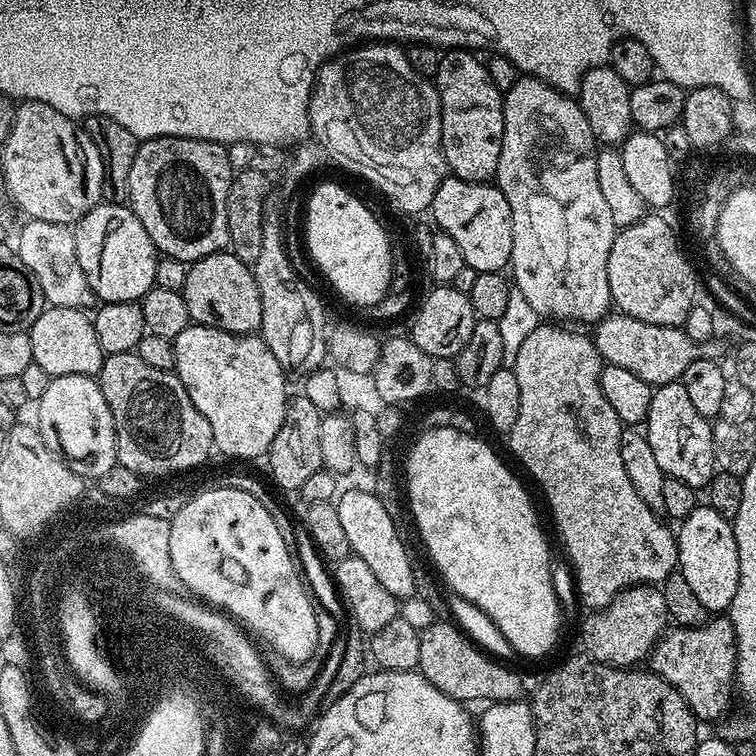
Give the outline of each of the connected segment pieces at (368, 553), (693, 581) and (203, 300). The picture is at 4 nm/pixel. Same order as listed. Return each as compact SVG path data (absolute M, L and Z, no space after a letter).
M352 488L349 492L341 491L335 501L338 519L342 521L342 531L352 547L351 555L362 558L371 572L382 582L385 590L390 590L397 598L407 598L416 595L414 572L416 568L410 557L408 548L404 545L402 532L395 528L390 515L382 506L379 495L364 488Z
M698 506L685 520L679 521L676 532L678 570L709 614L727 613L738 590L738 542L734 538L732 521L722 518L710 506Z
M225 250L210 254L201 260L191 261L187 265L187 269L186 282L182 291L186 310L190 310L190 318L193 324L205 324L235 336L251 336L259 333L262 322L261 299L253 269L245 261L238 259L231 250Z

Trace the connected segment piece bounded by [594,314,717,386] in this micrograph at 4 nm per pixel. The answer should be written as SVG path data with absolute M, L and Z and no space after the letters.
M609 314L599 321L594 328L594 341L605 364L622 366L653 386L677 383L690 362L701 355L709 358L717 355L715 343L698 345L684 333L683 327L654 326L623 314Z

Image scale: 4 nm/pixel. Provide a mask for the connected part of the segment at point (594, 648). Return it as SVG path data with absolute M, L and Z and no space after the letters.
M638 584L619 592L606 607L587 613L580 628L580 640L589 657L597 664L609 664L615 668L635 669L649 659L652 648L660 641L669 627L666 598L659 587Z

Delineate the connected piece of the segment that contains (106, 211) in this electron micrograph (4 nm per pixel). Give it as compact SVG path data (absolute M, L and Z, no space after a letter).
M101 202L75 225L78 263L97 301L139 302L154 287L154 266L158 259L155 246L146 234L146 226L138 222L132 209L124 204Z

